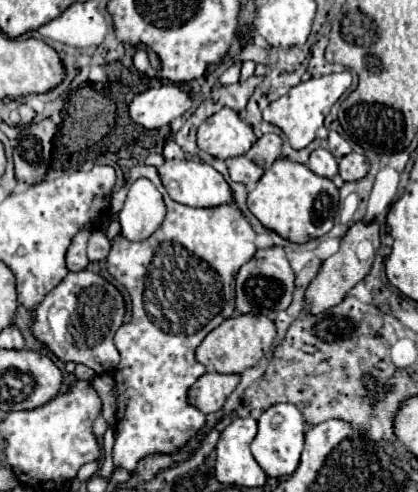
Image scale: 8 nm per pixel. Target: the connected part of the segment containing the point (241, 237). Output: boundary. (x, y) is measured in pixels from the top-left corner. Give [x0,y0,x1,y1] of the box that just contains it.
[102,165,256,473]

